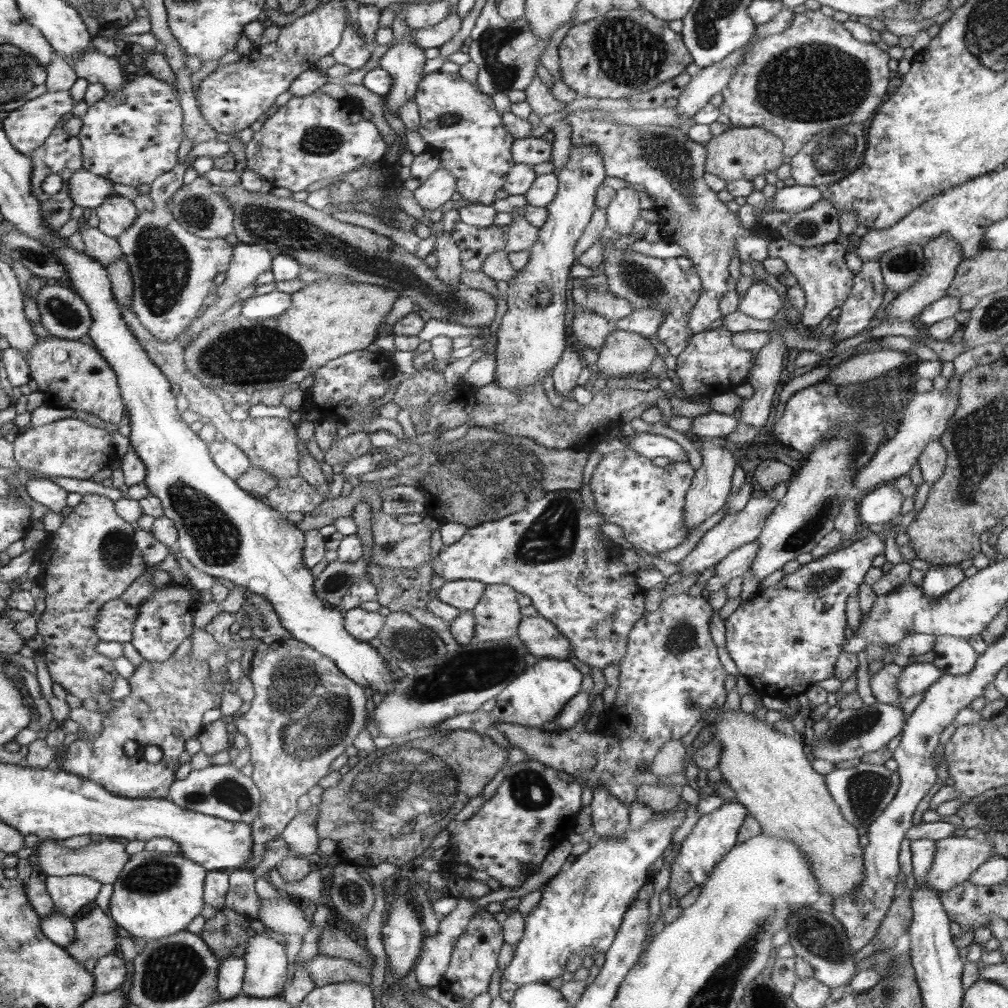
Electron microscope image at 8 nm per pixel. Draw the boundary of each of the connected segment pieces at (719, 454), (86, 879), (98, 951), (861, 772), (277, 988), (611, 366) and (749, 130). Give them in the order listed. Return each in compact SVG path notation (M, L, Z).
M701 442L701 448L698 448L698 450L700 450L703 458L702 465L698 468L697 475L694 476L684 506L685 530L687 530L688 534L692 528L696 528L702 522L706 522L712 514L718 512L728 502L729 496L732 494L730 492L731 478L737 463L730 451L712 442Z
M45 876L44 879L55 910L71 919L88 902L96 900L102 886L100 881L89 876Z
M100 907L93 908L89 914L77 920L75 925L77 936L75 941L71 942L66 949L68 949L78 961L84 964L86 960L90 960L90 958L99 959L103 956L114 954L112 950L116 948L116 938L120 937L116 936L116 926L114 926L114 922L112 922L112 916L108 916L106 912L102 912Z
M861 762L853 768L837 769L825 775L825 783L833 795L833 799L840 805L840 811L845 819L856 828L870 826L884 812L892 802L900 784L900 777L896 771L889 770L885 765Z
M256 934L248 942L245 960L245 984L241 994L258 998L282 995L288 974L284 945L267 934Z
M614 330L601 348L596 366L603 376L626 377L626 374L646 372L656 358L650 339L638 332Z
M731 127L713 138L706 144L709 152L709 160L706 160L705 168L710 174L716 174L727 182L733 180L754 180L756 176L762 176L784 165L782 156L782 138L775 136L768 129L760 127Z

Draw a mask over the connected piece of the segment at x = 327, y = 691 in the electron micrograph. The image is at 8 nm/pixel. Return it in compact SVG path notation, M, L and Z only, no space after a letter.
M290 638L272 644L261 643L254 650L250 680L254 684L252 707L236 720L236 732L248 739L251 764L254 767L253 780L261 791L260 815L250 825L253 843L268 843L282 835L289 822L297 815L298 798L318 784L328 772L330 764L344 754L344 750L356 740L358 732L364 730L366 722L366 694L364 688L341 669L330 657L304 642Z

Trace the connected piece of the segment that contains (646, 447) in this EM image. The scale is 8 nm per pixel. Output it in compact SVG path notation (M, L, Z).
M636 432L632 435L629 448L648 459L664 456L664 458L669 458L670 461L688 463L684 449L674 440L660 434Z

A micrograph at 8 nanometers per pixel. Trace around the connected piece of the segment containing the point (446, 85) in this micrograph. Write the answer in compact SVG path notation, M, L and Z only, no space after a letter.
M438 71L420 83L414 101L420 114L420 136L426 141L444 169L456 178L456 192L469 202L491 206L496 192L502 190L506 175L516 166L513 156L513 134L506 130L493 98L481 94L468 80L458 74Z

